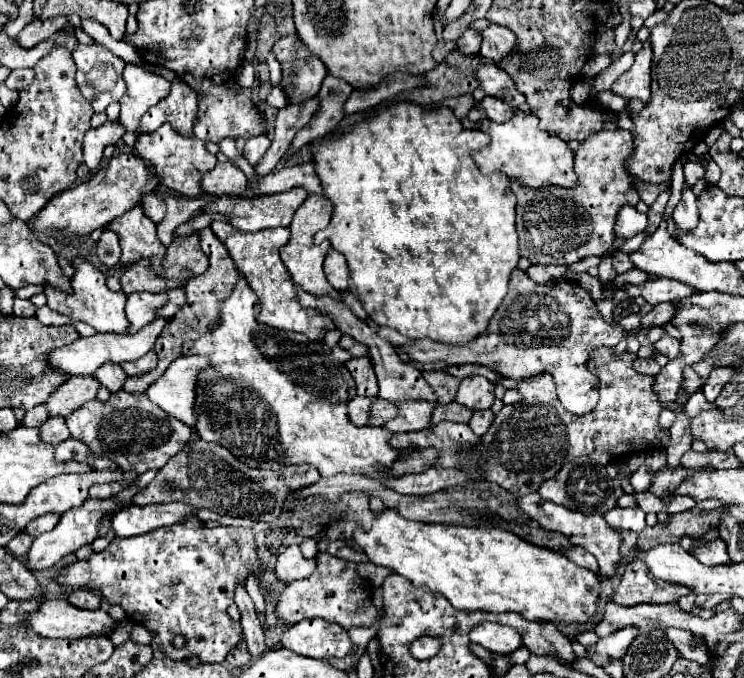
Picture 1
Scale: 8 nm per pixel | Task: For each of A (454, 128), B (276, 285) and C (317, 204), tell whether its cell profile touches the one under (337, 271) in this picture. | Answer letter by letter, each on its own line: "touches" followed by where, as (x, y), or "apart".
A: touches (345, 263)
B: apart
C: touches (327, 278)

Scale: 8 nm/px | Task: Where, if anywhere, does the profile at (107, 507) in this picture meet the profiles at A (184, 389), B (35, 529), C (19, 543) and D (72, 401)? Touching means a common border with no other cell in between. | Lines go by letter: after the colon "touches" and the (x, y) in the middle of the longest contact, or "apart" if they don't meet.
A: apart
B: touches (47, 531)
C: touches (31, 546)
D: apart

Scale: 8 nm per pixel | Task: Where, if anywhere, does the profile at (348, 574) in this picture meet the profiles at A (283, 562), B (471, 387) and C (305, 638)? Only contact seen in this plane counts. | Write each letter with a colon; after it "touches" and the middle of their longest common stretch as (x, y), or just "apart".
A: touches (307, 576)
B: apart
C: touches (323, 619)

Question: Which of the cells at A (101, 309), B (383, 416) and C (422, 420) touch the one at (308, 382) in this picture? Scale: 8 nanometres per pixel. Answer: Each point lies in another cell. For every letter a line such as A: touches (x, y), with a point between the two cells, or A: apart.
A: apart
B: touches (376, 426)
C: touches (389, 430)

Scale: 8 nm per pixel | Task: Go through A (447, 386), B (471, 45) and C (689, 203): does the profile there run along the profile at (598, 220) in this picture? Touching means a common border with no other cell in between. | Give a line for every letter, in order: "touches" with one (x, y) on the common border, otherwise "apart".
A: apart
B: apart
C: apart

